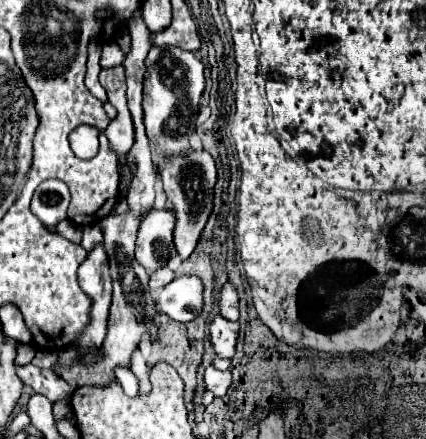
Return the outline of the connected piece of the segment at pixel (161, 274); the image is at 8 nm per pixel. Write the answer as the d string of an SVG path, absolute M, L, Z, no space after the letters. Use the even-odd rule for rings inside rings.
M167 266L158 268L150 276L149 290L155 290L160 287L165 287L169 282L175 278L175 274ZM158 285L160 287L158 287Z

